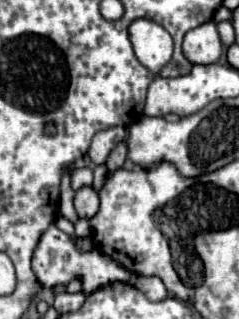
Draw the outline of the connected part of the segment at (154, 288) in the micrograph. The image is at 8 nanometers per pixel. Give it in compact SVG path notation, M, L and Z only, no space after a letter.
M133 274L131 280L129 280L129 284L135 286L135 288L139 288L153 302L159 302L159 300L167 298L167 288L165 288L165 284L159 278L147 278L147 276Z

